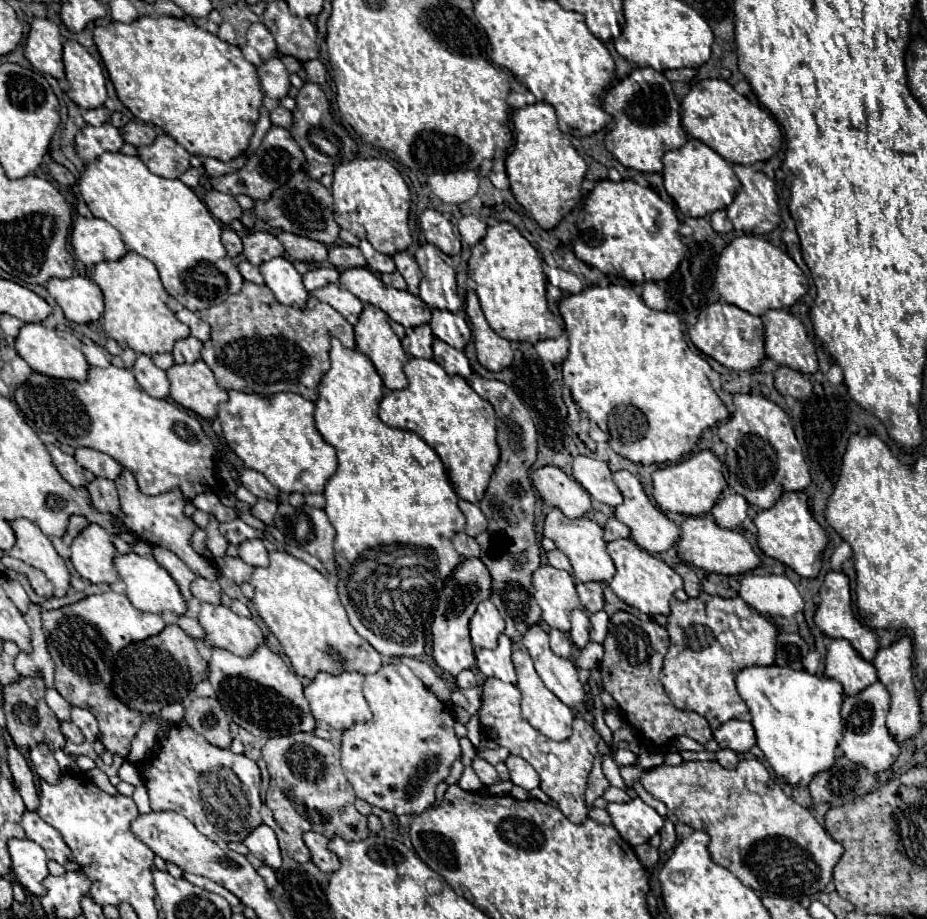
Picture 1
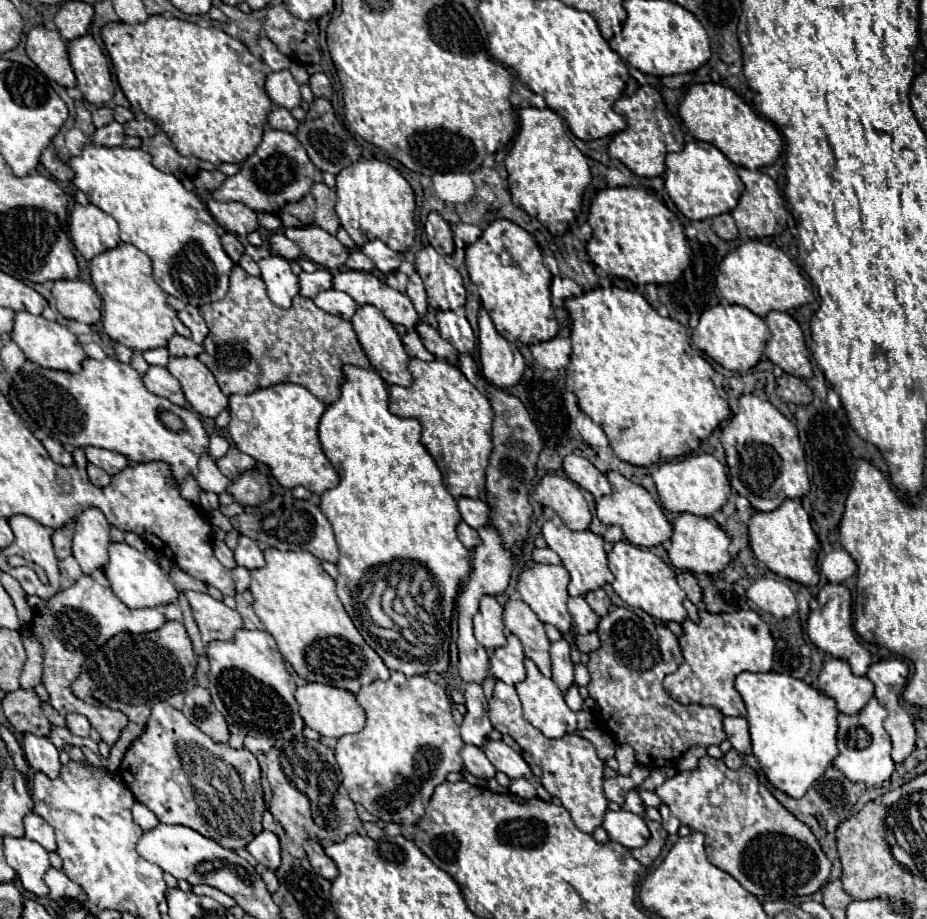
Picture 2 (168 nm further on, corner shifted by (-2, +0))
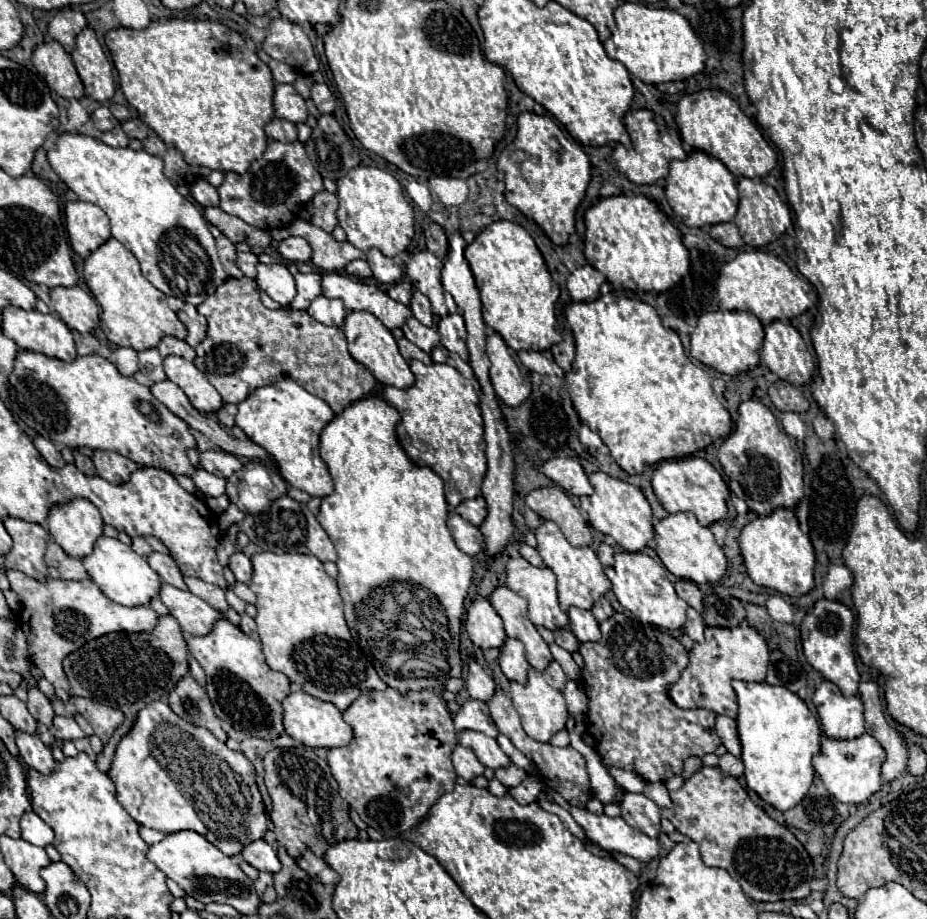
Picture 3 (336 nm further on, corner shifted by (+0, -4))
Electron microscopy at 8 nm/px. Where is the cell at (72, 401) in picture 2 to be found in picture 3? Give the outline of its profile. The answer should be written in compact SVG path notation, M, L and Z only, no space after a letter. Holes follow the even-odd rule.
M19 351L15 369L9 375L9 383L13 387L11 411L31 429L35 429L45 439L49 437L55 443L67 445L71 449L91 447L91 449L107 449L117 451L123 457L129 457L141 467L159 467L173 475L195 475L195 467L189 463L187 451L197 449L197 441L189 429L189 425L171 413L161 401L157 401L149 387L139 385L133 377L125 377L117 371L117 367L101 355L77 357L71 363L51 359L41 353Z

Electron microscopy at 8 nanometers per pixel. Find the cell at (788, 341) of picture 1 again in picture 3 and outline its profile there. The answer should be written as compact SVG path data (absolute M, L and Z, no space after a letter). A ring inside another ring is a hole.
M773 321L765 327L765 343L761 359L783 381L801 387L811 381L815 363L805 347L799 331L783 321Z

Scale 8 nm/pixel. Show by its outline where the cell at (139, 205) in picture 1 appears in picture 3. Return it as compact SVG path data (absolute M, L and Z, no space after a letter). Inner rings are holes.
M63 133L57 139L57 149L47 151L49 163L53 165L53 171L61 177L61 181L67 183L67 187L87 203L93 203L101 207L109 221L111 221L111 233L117 241L121 241L139 261L143 277L163 291L165 295L173 295L185 303L201 305L209 295L215 293L217 285L227 279L219 257L215 239L209 231L209 223L203 217L203 211L177 193L173 183L163 175L163 161L155 155L149 155L147 151L133 151L131 147L115 149L99 139L79 135L79 133Z

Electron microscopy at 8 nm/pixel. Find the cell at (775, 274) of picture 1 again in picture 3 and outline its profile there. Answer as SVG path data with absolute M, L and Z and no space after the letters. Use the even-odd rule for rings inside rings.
M759 249L743 251L733 261L725 263L719 271L716 289L720 310L749 311L763 325L775 319L785 321L797 317L817 303L817 293L807 279L795 275L779 257Z

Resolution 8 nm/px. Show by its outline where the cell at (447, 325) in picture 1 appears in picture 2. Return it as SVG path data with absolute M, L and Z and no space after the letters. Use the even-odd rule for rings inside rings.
M439 311L437 323L439 323L441 337L451 341L451 345L455 345L455 349L459 349L459 353L473 353L475 351L477 341L475 341L473 329L465 317L461 317L455 311Z

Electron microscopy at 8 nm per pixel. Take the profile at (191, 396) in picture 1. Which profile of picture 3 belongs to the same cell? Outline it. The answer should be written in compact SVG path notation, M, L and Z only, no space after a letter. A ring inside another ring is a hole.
M169 355L163 361L163 369L167 379L177 383L185 395L189 397L191 405L201 413L217 413L223 407L223 399L217 389L209 383L207 375L199 371L193 363L185 361L183 357Z

